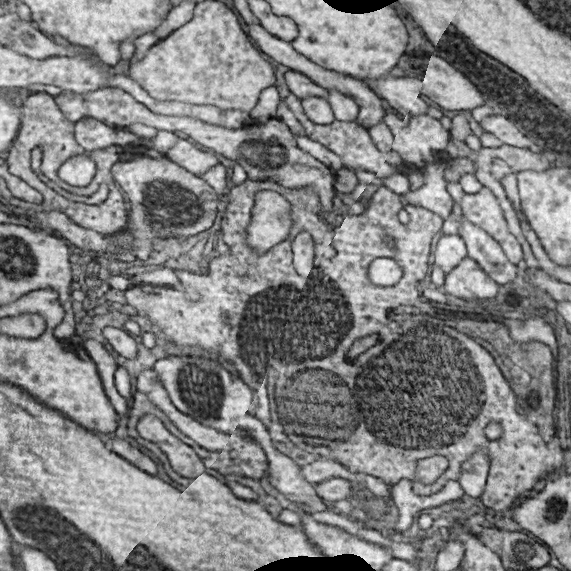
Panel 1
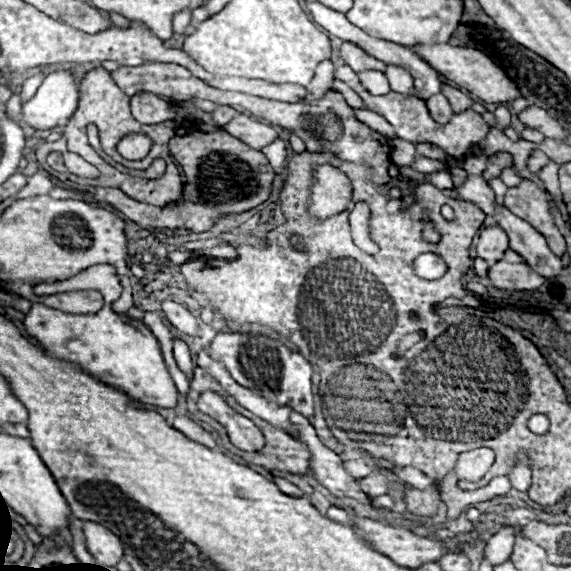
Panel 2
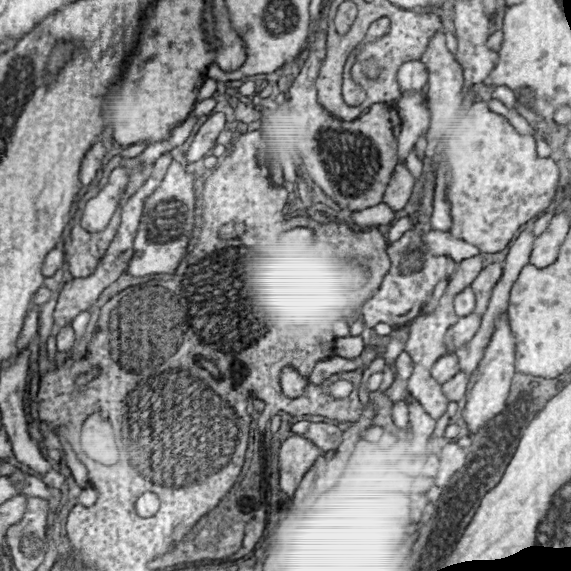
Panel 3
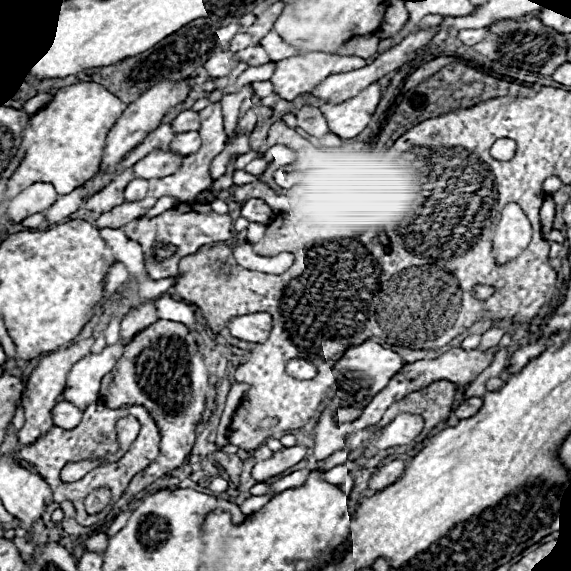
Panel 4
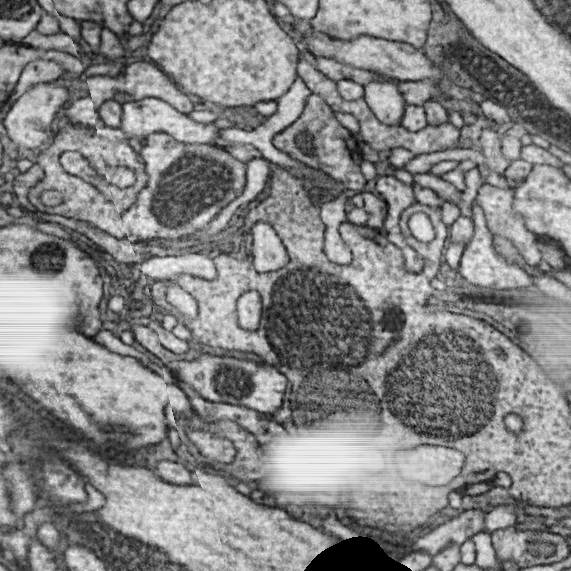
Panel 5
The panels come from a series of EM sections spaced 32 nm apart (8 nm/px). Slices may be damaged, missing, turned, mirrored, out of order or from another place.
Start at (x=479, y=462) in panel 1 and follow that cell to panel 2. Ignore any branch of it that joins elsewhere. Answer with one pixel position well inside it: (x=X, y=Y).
(x=521, y=476)

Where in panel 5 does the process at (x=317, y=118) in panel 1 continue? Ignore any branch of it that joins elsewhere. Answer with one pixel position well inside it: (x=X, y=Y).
(x=350, y=90)

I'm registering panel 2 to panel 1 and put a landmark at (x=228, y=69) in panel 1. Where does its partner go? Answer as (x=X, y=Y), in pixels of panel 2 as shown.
(x=283, y=41)

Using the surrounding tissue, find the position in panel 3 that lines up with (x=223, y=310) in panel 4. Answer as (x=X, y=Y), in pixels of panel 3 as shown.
(x=329, y=243)

